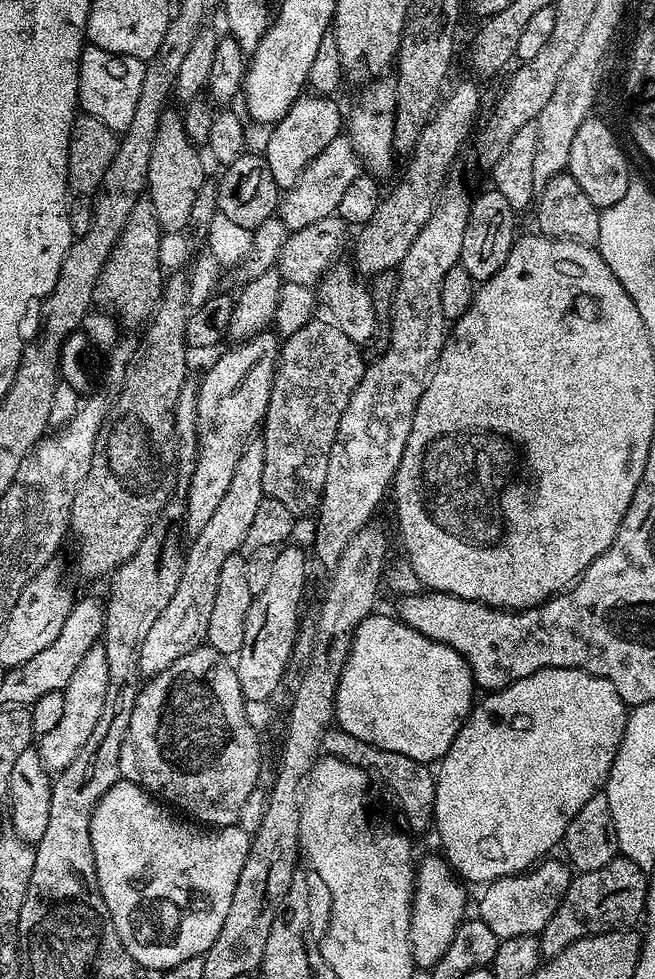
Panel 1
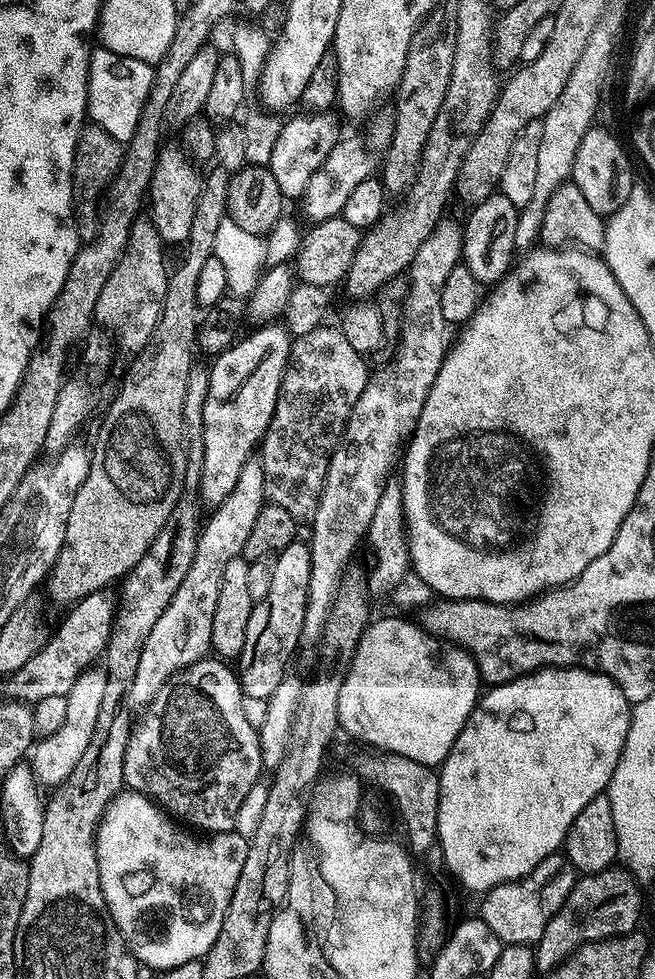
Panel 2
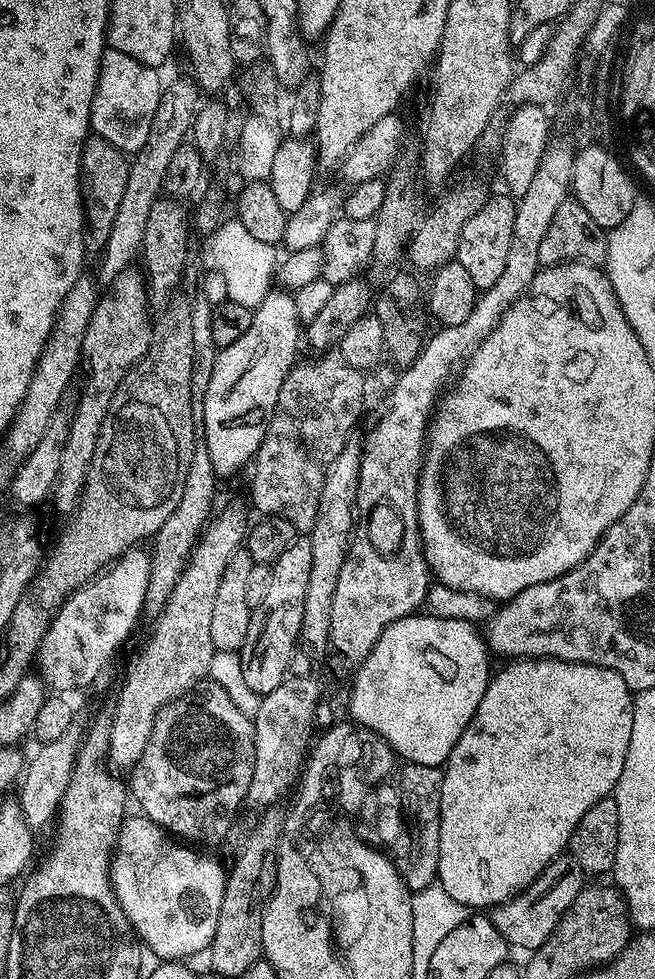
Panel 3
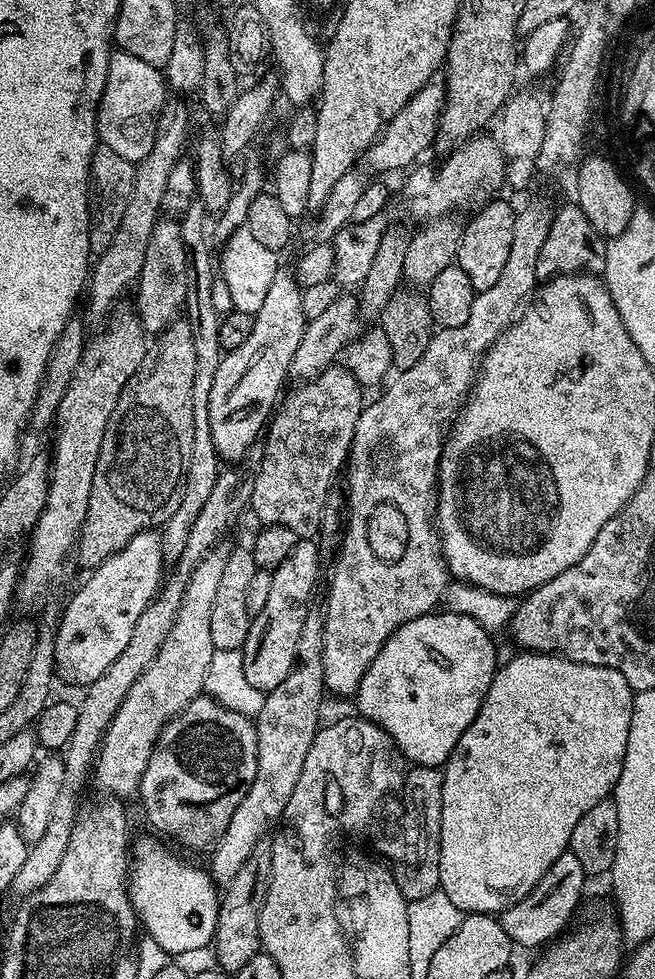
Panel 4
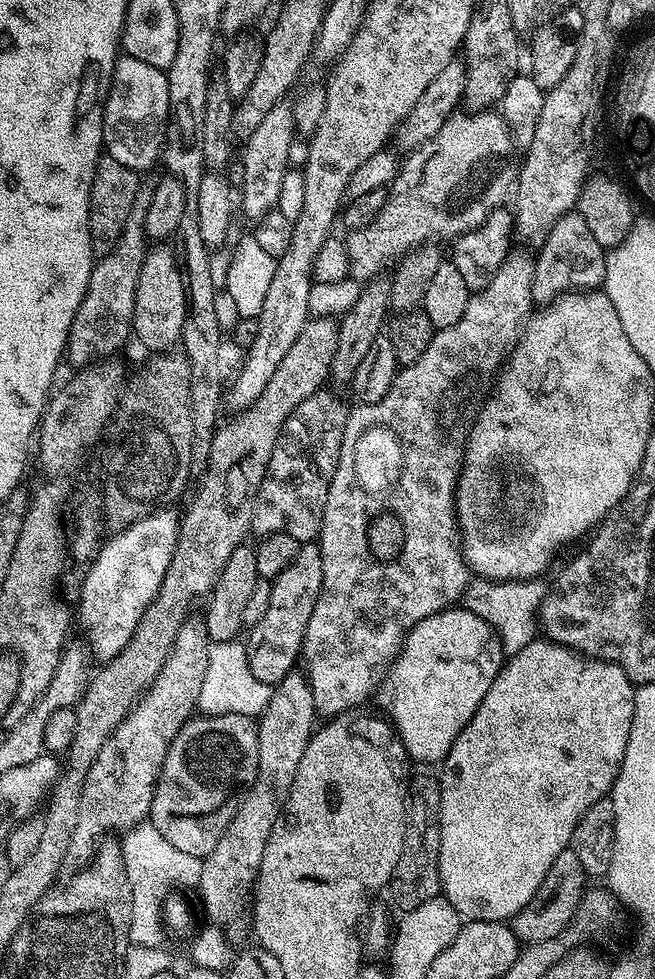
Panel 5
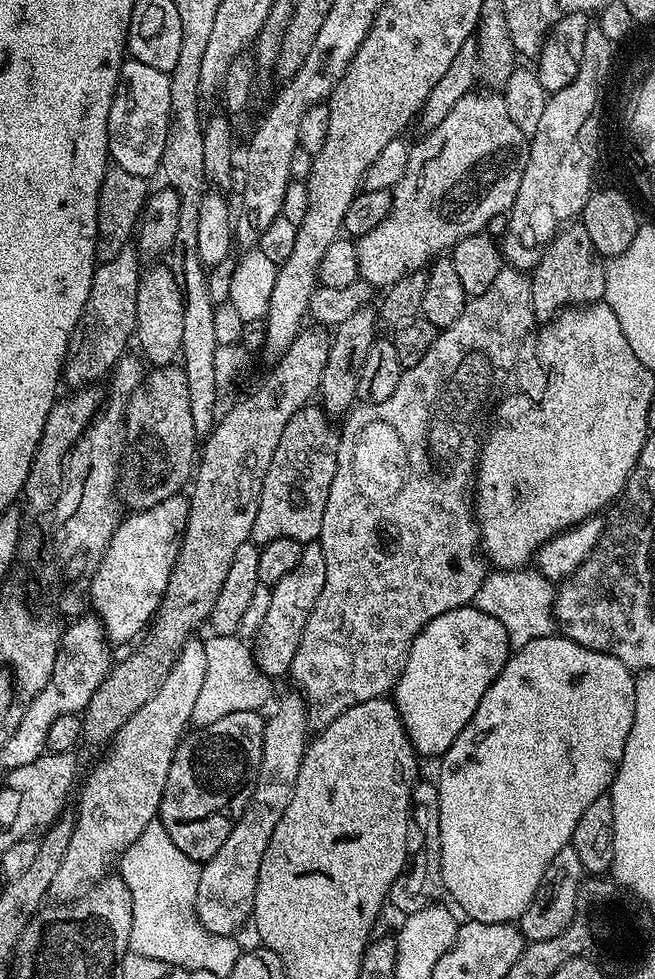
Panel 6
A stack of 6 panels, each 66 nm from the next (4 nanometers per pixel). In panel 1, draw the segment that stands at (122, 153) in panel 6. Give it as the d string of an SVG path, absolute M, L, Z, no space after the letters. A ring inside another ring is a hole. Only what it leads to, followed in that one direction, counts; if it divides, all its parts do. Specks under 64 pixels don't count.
M85 43L80 55L80 77L78 92L79 107L83 115L98 118L98 122L106 122L110 130L122 134L130 126L134 118L134 110L138 106L138 94L142 91L145 61L133 56L114 54L110 50L102 50L98 46Z

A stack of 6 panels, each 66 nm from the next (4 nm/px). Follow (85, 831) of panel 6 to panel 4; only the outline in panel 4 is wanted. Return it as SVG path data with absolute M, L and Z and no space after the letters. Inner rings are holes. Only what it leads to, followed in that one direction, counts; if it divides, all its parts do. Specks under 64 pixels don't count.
M217 543L206 558L196 564L196 569L186 582L170 634L166 634L154 662L150 662L134 686L130 686L130 694L126 694L122 706L118 706L101 741L94 760L94 778L96 774L97 786L105 788L113 797L135 797L139 793L146 762L150 762L150 754L165 724L205 691L211 656L216 651L214 642L210 642L210 609L214 606L214 594L218 590L218 581L222 578L229 551L229 545Z

